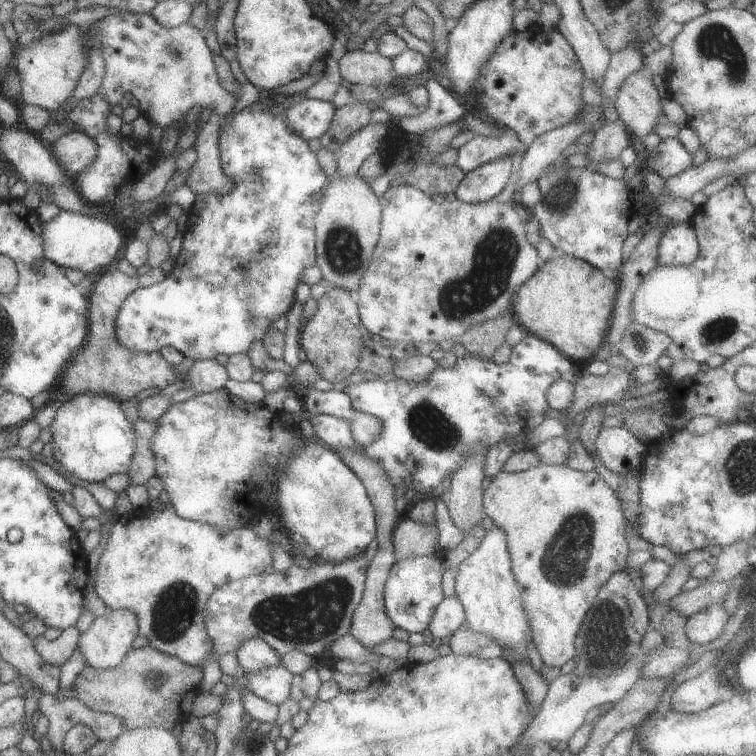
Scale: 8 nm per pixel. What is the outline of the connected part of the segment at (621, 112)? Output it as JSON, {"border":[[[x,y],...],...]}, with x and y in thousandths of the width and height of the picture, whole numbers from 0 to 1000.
{"border":[[[852,93],[839,95],[823,108],[823,115],[813,134],[813,142],[817,147],[819,159],[829,168],[833,179],[845,181],[851,187],[858,177],[866,176],[865,169],[868,167],[880,161],[874,132],[864,112],[862,103]]]}

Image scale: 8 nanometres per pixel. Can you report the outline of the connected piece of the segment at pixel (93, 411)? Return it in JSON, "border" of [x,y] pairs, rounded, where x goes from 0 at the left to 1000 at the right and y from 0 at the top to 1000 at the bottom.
{"border":[[[107,520],[79,536],[66,567],[70,604],[85,623],[124,639],[135,639],[146,630],[172,623],[180,574],[176,558],[167,553],[160,533],[161,529],[148,522]]]}

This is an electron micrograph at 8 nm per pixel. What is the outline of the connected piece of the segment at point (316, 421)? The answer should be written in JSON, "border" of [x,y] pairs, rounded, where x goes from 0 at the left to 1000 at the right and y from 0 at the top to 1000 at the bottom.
{"border":[[[413,549],[410,557],[418,578],[434,593],[474,590],[464,574],[460,556],[435,549]]]}

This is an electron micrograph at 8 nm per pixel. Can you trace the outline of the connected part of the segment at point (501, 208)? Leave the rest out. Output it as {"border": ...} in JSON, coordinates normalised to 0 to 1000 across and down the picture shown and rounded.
{"border":[[[519,245],[501,262],[504,282],[504,304],[496,331],[491,337],[487,353],[476,368],[476,374],[470,389],[475,421],[481,439],[500,444],[501,448],[522,451],[526,454],[556,454],[573,451],[581,454],[585,450],[606,450],[622,434],[640,426],[667,419],[676,414],[676,392],[681,389],[693,373],[697,373],[714,352],[713,339],[706,325],[697,319],[693,298],[701,291],[701,280],[697,275],[683,271],[676,263],[661,265],[659,259],[634,270],[618,270],[607,263],[594,267],[574,267],[561,254],[544,245]]]}

